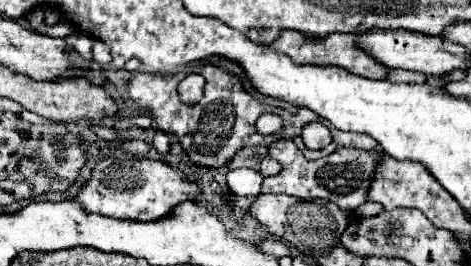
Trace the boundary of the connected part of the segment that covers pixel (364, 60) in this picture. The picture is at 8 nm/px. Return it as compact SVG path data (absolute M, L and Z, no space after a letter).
M281 32L279 40L275 40L275 44L269 44L269 48L275 48L277 52L285 52L291 60L295 60L295 64L317 64L317 66L341 66L353 74L365 76L365 78L373 78L373 80L385 80L389 74L389 68L381 62L377 62L373 56L369 56L367 52L359 50L359 42L355 36L327 36L327 40L319 40L319 44L307 44L307 40L303 40L303 36L299 36L299 32Z

